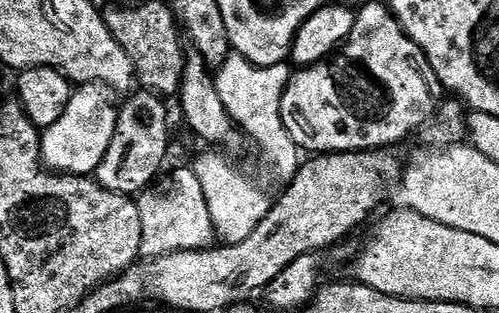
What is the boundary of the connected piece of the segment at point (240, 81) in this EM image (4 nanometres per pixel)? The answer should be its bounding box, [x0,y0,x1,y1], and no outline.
[215,55,301,179]

